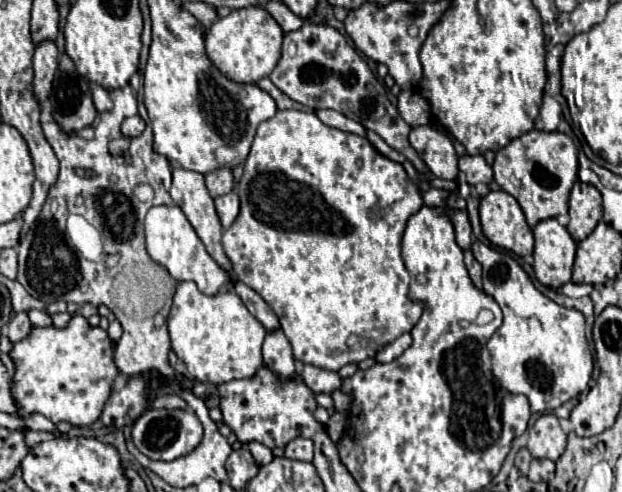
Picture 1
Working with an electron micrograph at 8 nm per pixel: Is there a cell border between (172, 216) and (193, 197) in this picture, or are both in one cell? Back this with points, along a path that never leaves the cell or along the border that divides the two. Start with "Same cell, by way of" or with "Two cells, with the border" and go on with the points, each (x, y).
Two cells, with the border (175, 204), (184, 211), (188, 221), (197, 231), (198, 237), (206, 246), (212, 259), (224, 269), (231, 271)

